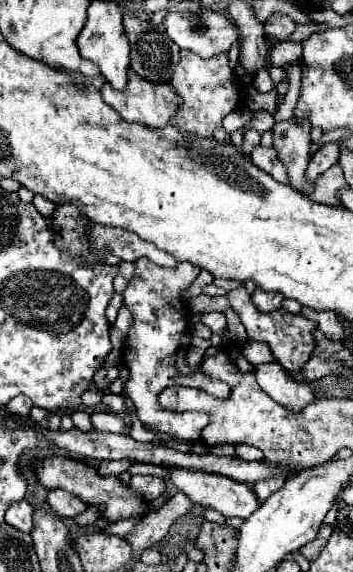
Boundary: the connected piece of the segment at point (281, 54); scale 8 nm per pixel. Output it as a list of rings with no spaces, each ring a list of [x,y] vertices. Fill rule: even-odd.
[[[281,42],[277,46],[271,46],[269,50],[269,62],[273,66],[299,64],[299,60],[301,60],[301,42]]]

